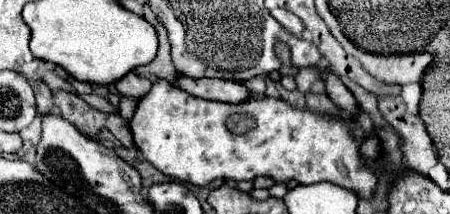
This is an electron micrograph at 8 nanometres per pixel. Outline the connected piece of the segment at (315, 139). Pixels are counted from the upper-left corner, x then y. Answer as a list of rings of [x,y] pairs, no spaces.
[[[159,79],[157,83],[153,83],[151,91],[143,95],[143,99],[139,99],[135,115],[129,121],[129,129],[137,149],[153,167],[157,167],[161,173],[165,173],[171,179],[193,183],[199,187],[209,185],[217,177],[233,179],[233,181],[249,181],[255,179],[257,175],[269,175],[275,181],[289,181],[289,179],[297,179],[297,183],[331,181],[355,191],[361,197],[371,197],[377,181],[375,175],[367,167],[363,167],[359,145],[363,141],[363,135],[367,135],[367,131],[363,131],[357,121],[349,121],[349,123],[331,121],[311,111],[295,109],[287,105],[283,99],[251,97],[243,105],[231,105],[231,103],[193,97],[187,91],[169,83],[167,79]]]

